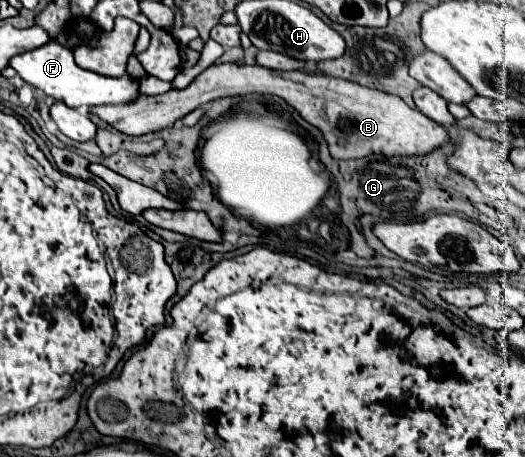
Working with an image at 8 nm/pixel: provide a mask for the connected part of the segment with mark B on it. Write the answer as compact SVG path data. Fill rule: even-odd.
M213 64L203 70L185 90L171 90L159 96L141 96L119 106L95 106L89 112L97 114L123 134L141 136L165 126L173 126L185 114L211 100L241 94L273 94L283 98L303 116L303 120L321 130L335 160L353 160L369 154L425 154L449 140L447 130L441 124L429 120L419 110L409 108L397 96L325 74L309 74L303 70L279 72L247 64Z

